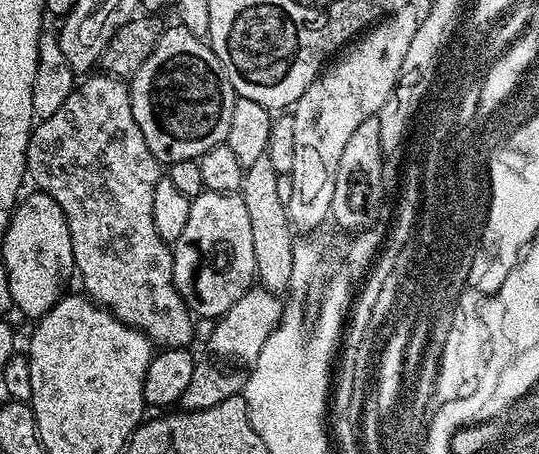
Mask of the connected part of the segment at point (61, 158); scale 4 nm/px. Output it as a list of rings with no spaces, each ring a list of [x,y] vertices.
[[[104,72],[94,73],[84,80],[78,81],[73,87],[71,96],[63,100],[59,107],[59,112],[55,116],[47,116],[40,119],[34,125],[33,132],[29,136],[29,147],[27,148],[27,160],[25,169],[28,177],[33,178],[33,182],[38,191],[43,194],[49,194],[59,208],[67,216],[67,228],[71,232],[71,252],[73,253],[73,265],[76,273],[81,273],[80,289],[88,297],[92,298],[97,305],[102,306],[104,310],[109,310],[123,324],[133,326],[136,330],[142,330],[148,336],[150,342],[161,348],[185,348],[190,345],[189,341],[193,338],[194,315],[189,306],[179,296],[179,292],[173,283],[173,251],[170,243],[165,242],[159,236],[155,228],[155,186],[163,176],[162,163],[158,162],[157,157],[147,148],[147,140],[143,140],[143,132],[139,132],[139,124],[135,124],[135,112],[131,112],[131,96],[129,95],[129,82],[124,78],[116,78],[114,74]]]

